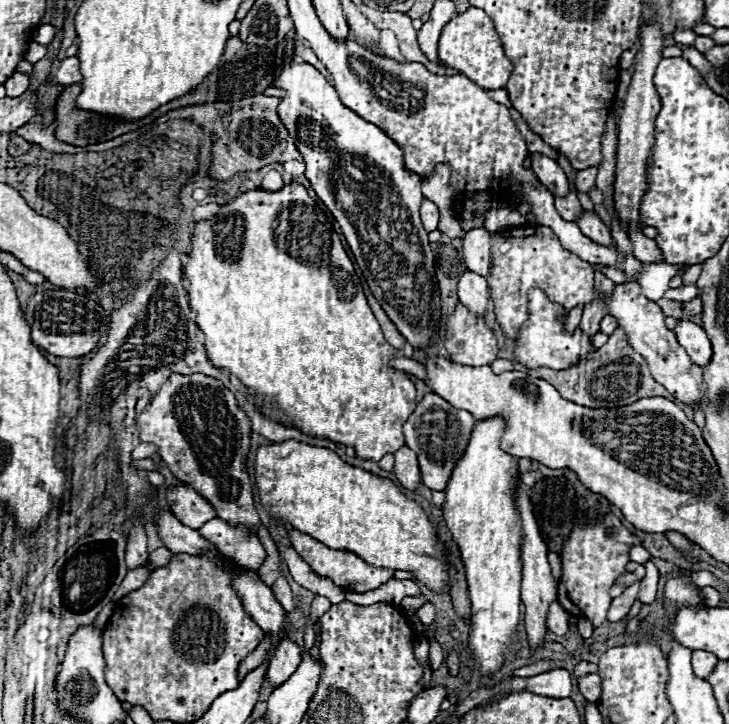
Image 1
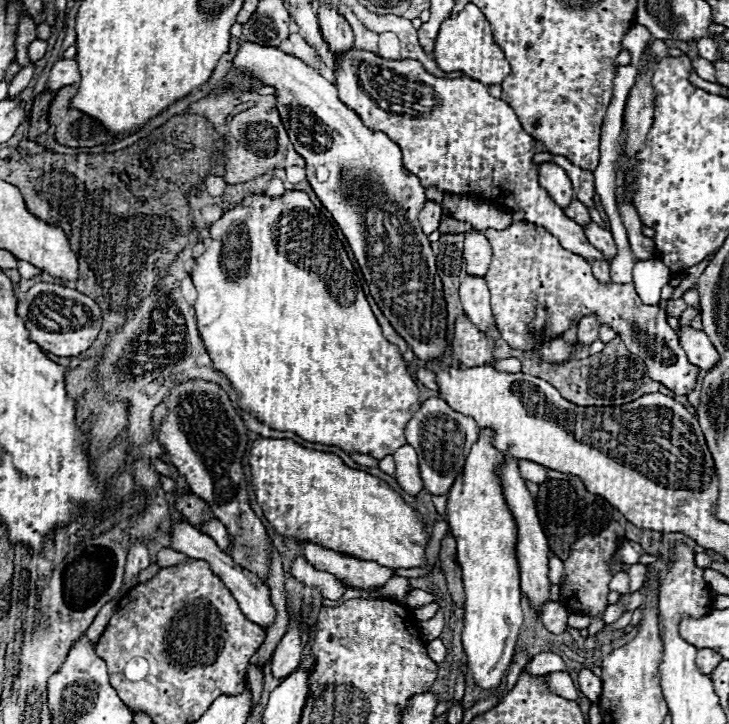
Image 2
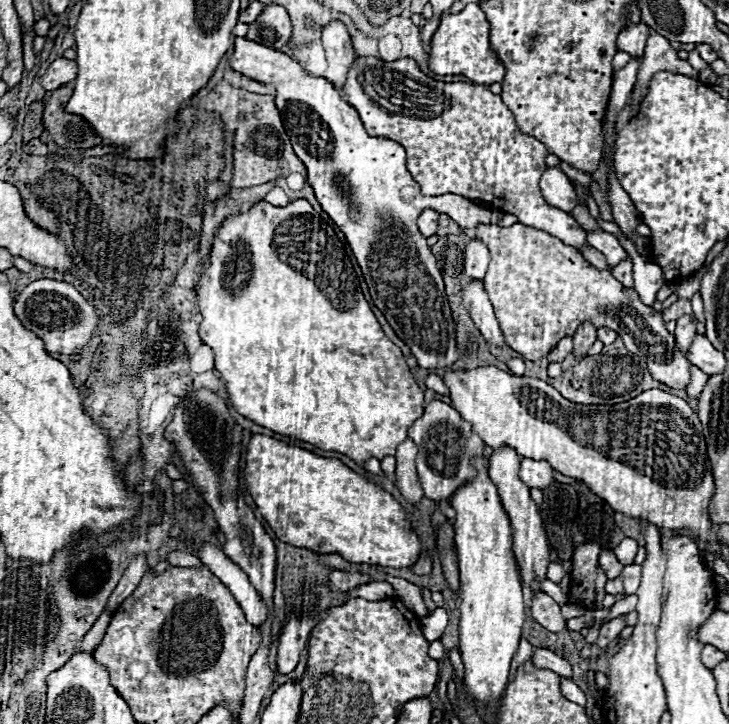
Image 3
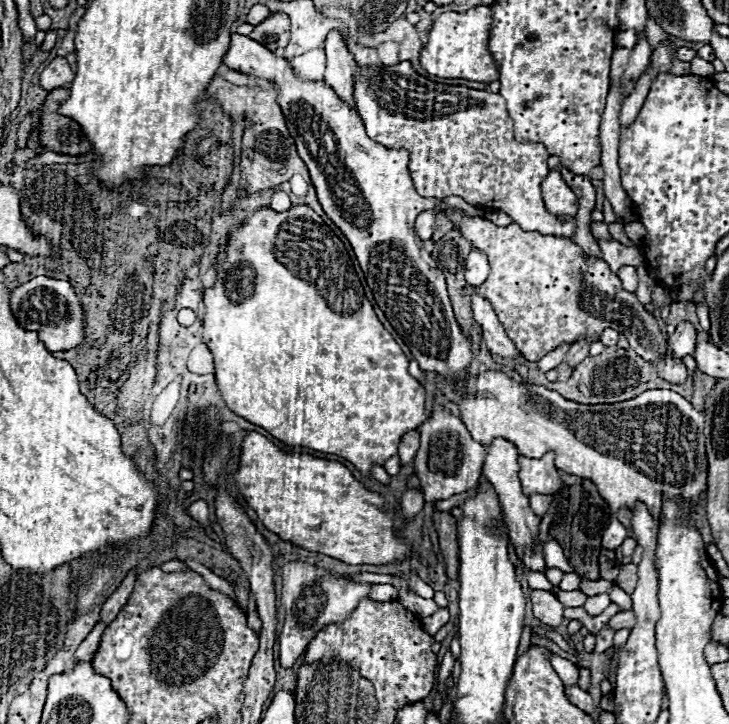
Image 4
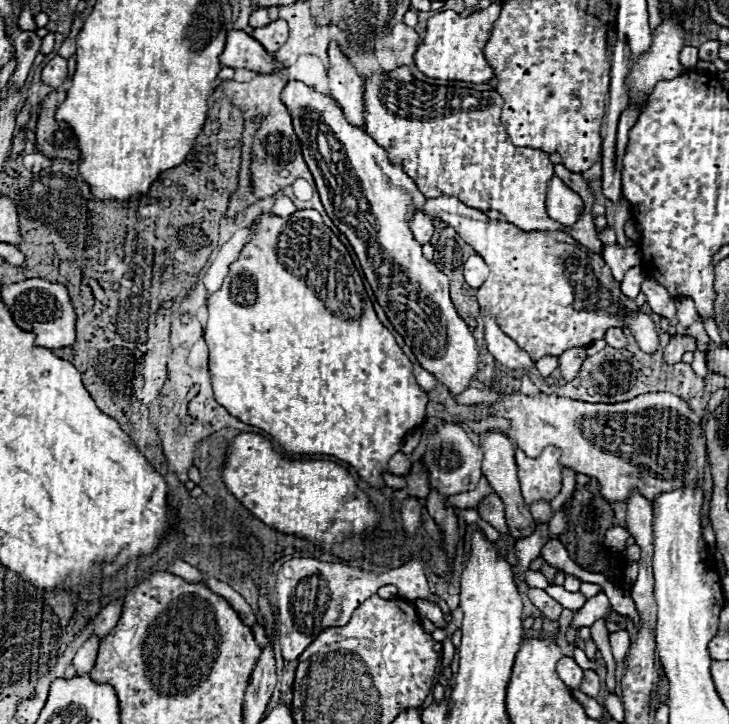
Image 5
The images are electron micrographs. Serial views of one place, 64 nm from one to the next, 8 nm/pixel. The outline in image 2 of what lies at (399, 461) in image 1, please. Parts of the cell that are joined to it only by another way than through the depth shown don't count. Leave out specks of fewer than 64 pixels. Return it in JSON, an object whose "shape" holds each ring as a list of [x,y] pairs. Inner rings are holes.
{"shape":[[[410,444],[400,446],[394,452],[394,462],[396,462],[394,478],[400,484],[400,488],[410,496],[418,496],[422,492],[422,480],[420,480],[416,450]]]}

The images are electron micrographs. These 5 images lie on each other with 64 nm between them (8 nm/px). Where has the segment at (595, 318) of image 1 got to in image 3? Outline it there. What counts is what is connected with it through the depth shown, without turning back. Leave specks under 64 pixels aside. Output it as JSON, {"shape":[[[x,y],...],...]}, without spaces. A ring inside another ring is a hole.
{"shape":[[[582,324],[582,328],[578,328],[578,332],[572,336],[574,340],[574,350],[572,354],[578,358],[584,358],[590,350],[590,346],[596,342],[596,328],[590,324]]]}

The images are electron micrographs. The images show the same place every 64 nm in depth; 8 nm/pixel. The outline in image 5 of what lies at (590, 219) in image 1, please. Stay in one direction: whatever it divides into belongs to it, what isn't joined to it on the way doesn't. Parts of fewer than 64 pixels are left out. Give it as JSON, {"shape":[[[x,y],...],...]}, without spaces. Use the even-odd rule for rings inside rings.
{"shape":[[[604,246],[604,252],[602,252],[608,268],[612,270],[614,278],[618,282],[624,280],[624,274],[638,266],[642,260],[642,254],[638,250],[638,246],[628,246],[628,248],[620,248],[620,246]]]}

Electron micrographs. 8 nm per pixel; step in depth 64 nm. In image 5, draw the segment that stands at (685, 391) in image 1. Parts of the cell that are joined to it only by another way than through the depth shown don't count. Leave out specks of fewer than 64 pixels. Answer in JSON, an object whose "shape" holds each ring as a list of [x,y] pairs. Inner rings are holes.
{"shape":[[[456,196],[426,198],[422,212],[452,226],[484,258],[490,274],[478,288],[478,304],[494,316],[502,332],[526,350],[532,360],[588,346],[600,340],[610,326],[628,326],[644,352],[658,350],[660,338],[654,322],[638,312],[632,300],[622,296],[620,284],[610,276],[610,268],[606,268],[600,254],[590,252],[566,232],[524,232],[510,222],[488,218],[482,210],[466,206]]]}

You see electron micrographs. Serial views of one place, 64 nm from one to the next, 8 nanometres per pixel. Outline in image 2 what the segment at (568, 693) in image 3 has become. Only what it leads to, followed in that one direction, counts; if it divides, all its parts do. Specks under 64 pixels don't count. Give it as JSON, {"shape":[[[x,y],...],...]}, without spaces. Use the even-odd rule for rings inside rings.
{"shape":[[[566,672],[548,674],[548,686],[566,700],[578,700],[578,688],[574,686],[570,674],[566,674]]]}

